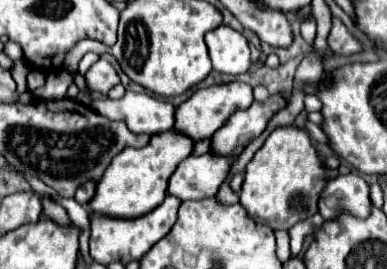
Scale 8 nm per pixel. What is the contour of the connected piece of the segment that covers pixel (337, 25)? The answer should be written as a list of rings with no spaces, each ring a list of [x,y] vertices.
[[[332,17],[332,29],[328,33],[328,49],[334,55],[354,55],[362,51],[362,43],[348,31],[348,27],[338,17]]]

